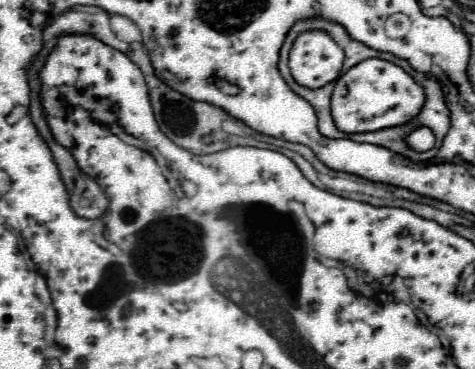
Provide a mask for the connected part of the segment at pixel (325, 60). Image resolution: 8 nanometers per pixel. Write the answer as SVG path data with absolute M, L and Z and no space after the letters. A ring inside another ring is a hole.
M302 32L290 50L290 72L300 86L320 88L340 76L344 50L324 32Z

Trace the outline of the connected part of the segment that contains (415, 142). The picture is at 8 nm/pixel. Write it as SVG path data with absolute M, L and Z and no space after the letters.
M422 126L420 130L414 130L414 132L406 138L406 142L408 142L408 146L412 146L412 148L418 150L418 152L426 152L426 150L430 150L430 148L434 146L434 134L432 134L432 130L428 130L426 126Z

